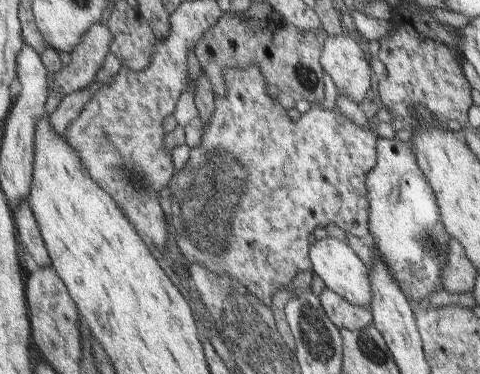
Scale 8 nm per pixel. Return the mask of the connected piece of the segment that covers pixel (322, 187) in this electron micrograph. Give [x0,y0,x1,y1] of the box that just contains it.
[168,65,377,305]

